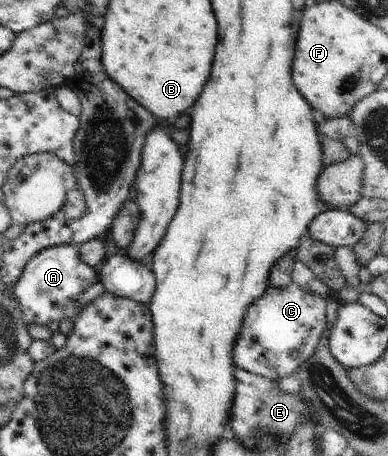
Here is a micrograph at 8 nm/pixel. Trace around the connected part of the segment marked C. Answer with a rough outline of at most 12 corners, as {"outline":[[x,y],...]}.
{"outline":[[317,283],[271,287],[247,311],[235,365],[276,381],[317,351]]}

